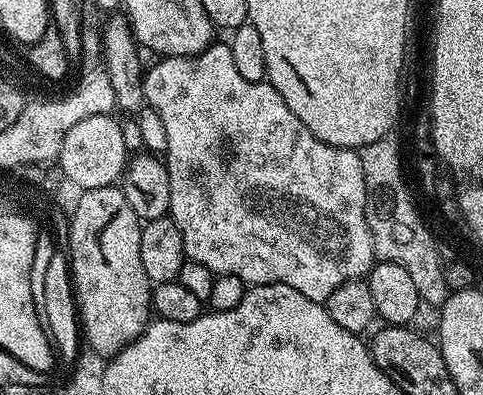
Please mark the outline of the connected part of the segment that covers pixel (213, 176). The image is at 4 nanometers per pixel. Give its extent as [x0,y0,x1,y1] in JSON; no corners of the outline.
[143,44,373,303]

